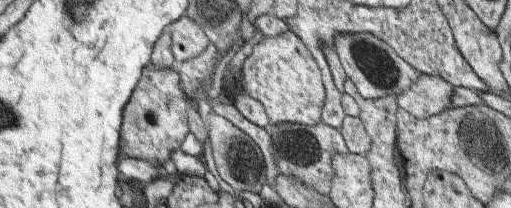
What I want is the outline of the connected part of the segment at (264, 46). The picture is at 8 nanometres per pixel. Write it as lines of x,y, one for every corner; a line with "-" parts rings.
290,29
277,36
263,36
245,60
241,74
245,89
266,107
271,124
320,123
327,99
324,73
305,42

